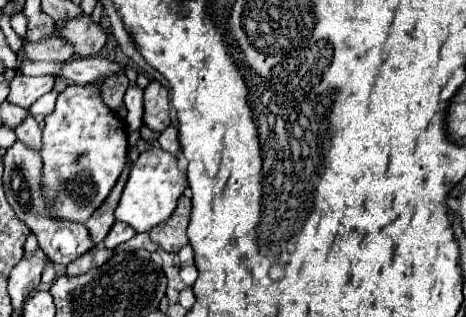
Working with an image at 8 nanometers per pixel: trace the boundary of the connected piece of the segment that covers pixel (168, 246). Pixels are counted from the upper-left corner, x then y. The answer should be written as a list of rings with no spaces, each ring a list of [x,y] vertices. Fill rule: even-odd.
[[[181,196],[173,216],[149,232],[151,240],[159,244],[165,252],[179,252],[183,246],[189,244],[187,240],[189,214],[191,214],[191,198]]]

